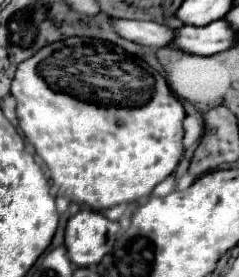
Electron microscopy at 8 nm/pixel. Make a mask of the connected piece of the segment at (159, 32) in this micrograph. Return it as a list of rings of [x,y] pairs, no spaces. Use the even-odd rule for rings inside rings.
[[[112,20],[112,28],[118,36],[142,44],[142,46],[168,46],[172,42],[174,32],[156,22],[140,22],[140,20]]]

